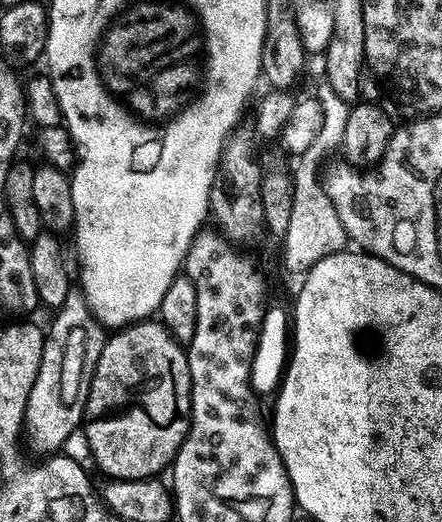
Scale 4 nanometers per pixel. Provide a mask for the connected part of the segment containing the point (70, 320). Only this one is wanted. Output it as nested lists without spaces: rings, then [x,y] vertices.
[[[72,286],[68,300],[55,313],[56,321],[52,329],[47,329],[44,338],[44,353],[36,381],[27,389],[28,405],[24,408],[24,420],[28,423],[28,436],[34,447],[45,448],[48,454],[63,449],[68,435],[77,431],[78,425],[85,419],[88,382],[92,379],[96,359],[106,339],[96,317],[89,313],[88,305],[80,302],[76,308],[75,300],[79,301],[81,296],[79,287]]]

